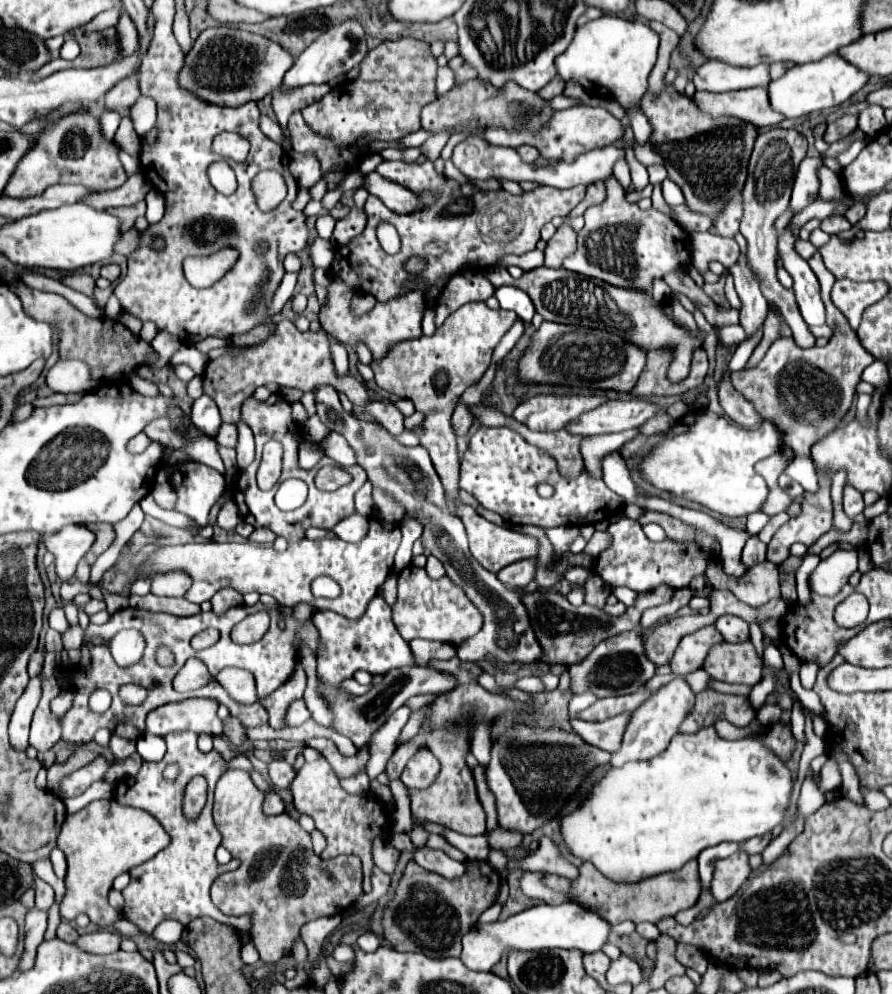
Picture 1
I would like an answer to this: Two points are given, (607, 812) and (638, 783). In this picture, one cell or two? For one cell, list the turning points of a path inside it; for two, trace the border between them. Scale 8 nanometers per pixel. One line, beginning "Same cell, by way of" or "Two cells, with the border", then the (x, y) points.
Same cell, by way of (619, 794)

